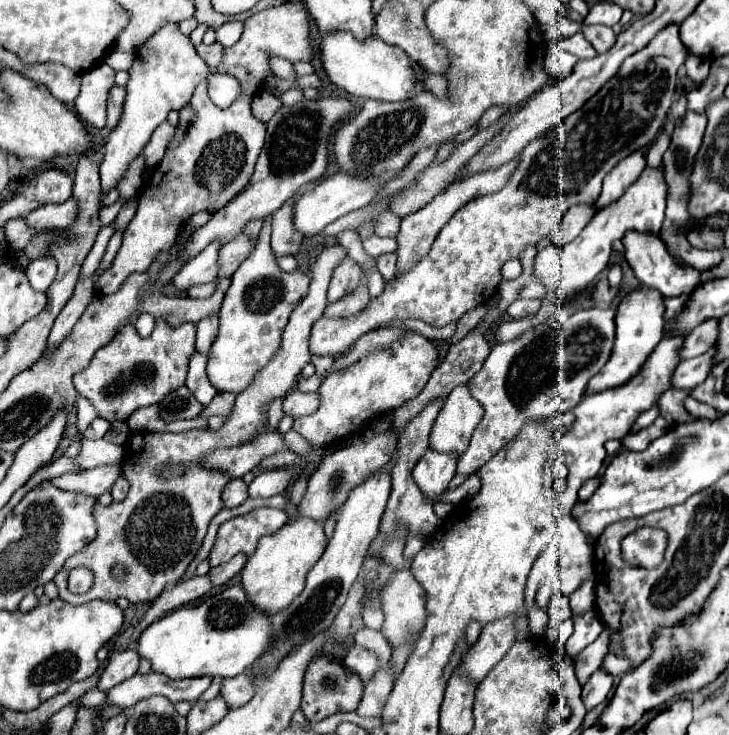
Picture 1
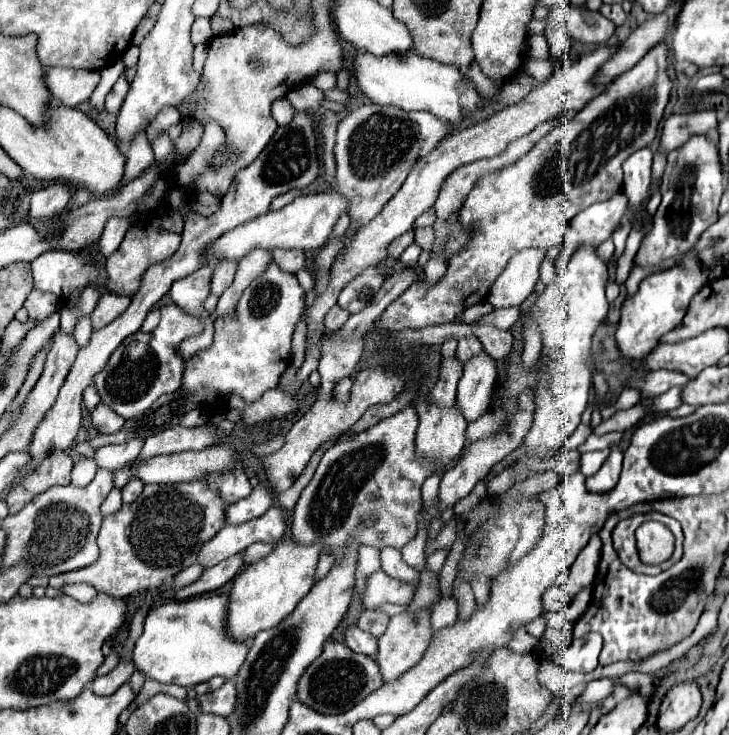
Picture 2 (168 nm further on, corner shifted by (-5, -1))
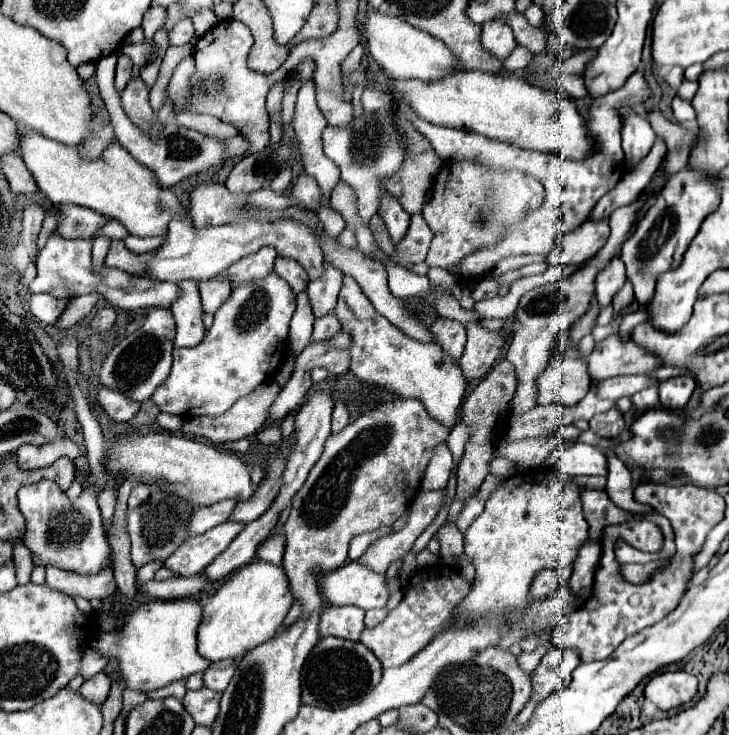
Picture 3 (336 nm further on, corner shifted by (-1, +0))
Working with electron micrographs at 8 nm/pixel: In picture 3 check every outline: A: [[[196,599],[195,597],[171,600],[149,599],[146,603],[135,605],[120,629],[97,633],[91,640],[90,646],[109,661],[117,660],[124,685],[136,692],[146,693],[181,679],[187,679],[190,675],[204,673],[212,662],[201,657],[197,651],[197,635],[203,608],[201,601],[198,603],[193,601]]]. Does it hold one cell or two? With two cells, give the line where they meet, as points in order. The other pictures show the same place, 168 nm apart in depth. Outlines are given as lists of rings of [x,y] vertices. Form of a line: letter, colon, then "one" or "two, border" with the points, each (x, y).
A: one

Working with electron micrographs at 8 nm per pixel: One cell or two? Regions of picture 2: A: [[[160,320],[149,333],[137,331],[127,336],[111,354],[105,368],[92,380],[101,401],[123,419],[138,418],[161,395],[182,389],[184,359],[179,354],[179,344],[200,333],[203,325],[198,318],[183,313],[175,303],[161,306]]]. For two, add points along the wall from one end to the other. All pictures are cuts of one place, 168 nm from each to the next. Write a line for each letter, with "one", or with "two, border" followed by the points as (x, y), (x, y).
A: one

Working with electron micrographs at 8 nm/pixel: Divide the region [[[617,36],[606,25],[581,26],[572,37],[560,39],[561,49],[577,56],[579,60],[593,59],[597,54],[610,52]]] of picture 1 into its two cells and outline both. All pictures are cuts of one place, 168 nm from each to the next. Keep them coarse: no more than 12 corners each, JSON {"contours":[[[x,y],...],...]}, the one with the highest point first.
{"contours":[[[606,25],[581,26],[597,54],[610,52],[617,36]],[[579,29],[568,39],[560,39],[561,49],[579,60],[593,59],[595,49]]]}

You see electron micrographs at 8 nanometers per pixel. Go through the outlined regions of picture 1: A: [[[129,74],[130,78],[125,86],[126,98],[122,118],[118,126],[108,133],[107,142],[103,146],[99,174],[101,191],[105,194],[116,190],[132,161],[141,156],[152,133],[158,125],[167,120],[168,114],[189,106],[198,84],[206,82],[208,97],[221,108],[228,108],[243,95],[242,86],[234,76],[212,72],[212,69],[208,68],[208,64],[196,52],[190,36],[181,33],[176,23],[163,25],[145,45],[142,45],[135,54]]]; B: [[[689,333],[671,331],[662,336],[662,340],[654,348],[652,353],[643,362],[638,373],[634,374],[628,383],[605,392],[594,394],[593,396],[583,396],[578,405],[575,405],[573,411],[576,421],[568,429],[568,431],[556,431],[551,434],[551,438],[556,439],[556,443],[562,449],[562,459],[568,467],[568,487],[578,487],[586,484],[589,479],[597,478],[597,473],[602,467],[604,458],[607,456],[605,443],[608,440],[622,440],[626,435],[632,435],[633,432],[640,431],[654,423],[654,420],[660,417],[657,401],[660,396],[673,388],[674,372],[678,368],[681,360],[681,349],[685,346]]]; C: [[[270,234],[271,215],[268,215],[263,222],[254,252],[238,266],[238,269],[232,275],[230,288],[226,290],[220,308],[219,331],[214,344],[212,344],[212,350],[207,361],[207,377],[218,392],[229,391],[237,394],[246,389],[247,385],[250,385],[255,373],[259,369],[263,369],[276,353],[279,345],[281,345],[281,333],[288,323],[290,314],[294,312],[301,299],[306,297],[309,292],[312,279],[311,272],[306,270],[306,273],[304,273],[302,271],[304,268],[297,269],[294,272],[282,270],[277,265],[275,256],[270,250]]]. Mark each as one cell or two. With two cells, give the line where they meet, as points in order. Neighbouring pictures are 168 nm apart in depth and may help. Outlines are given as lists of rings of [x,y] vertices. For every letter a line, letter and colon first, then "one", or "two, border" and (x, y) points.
A: one
B: two, border (656, 406), (651, 406), (644, 410), (635, 419), (630, 430), (632, 432)
C: one

